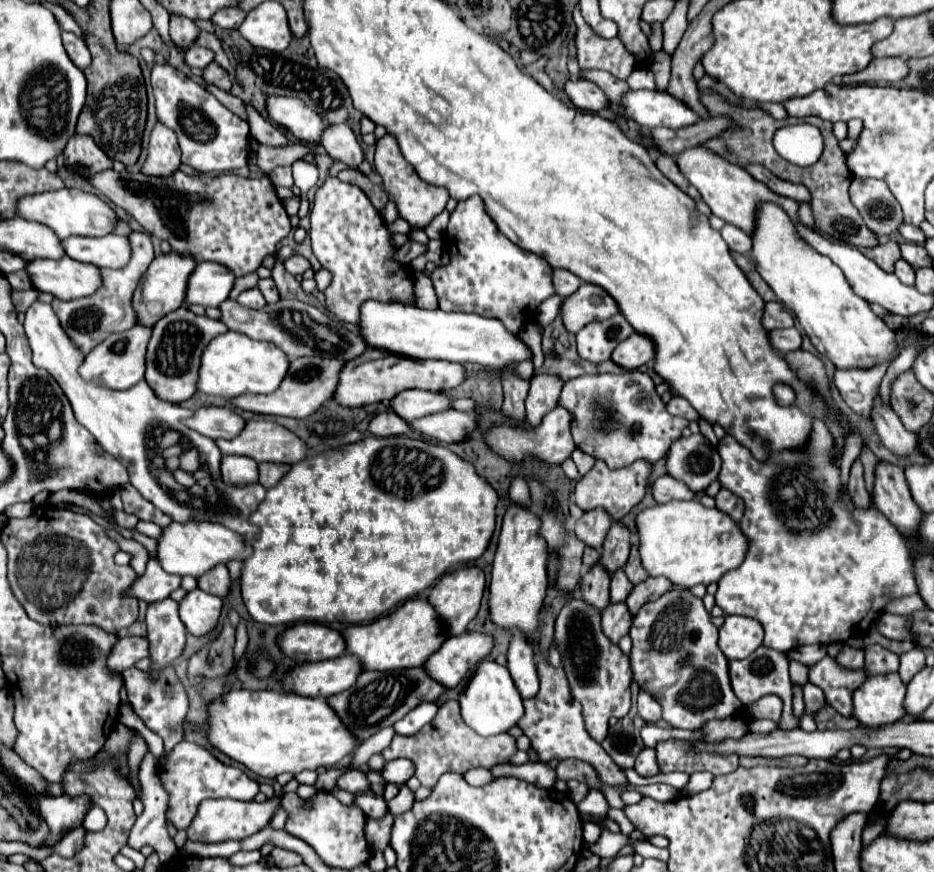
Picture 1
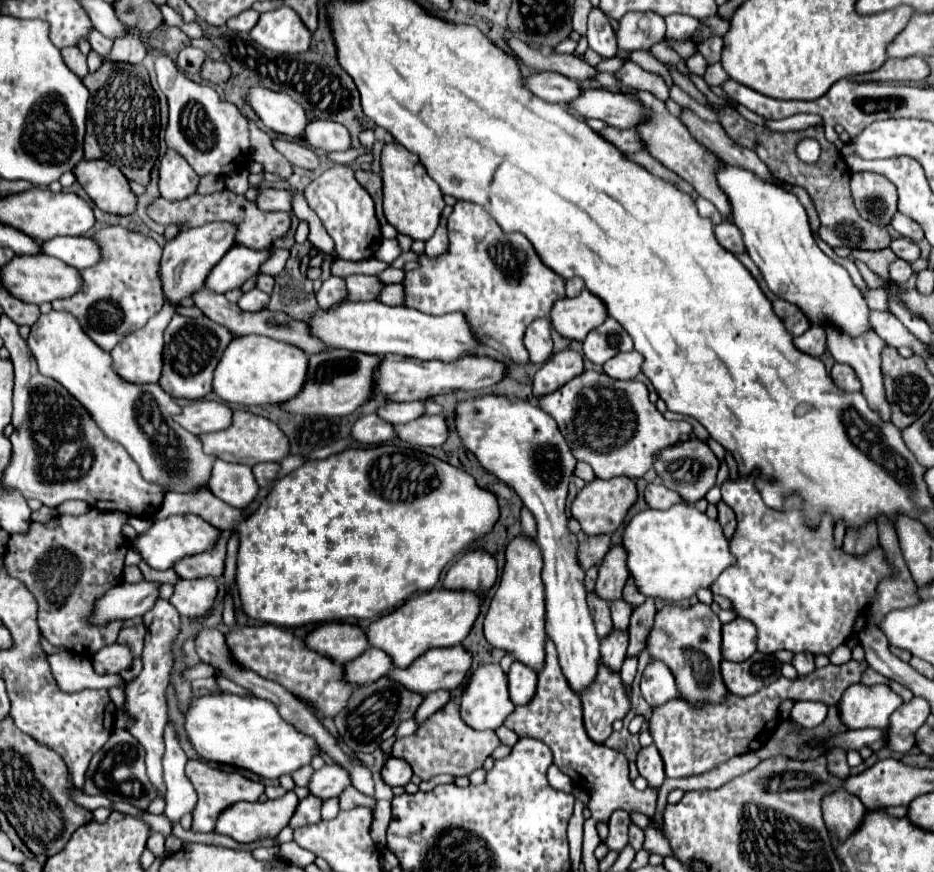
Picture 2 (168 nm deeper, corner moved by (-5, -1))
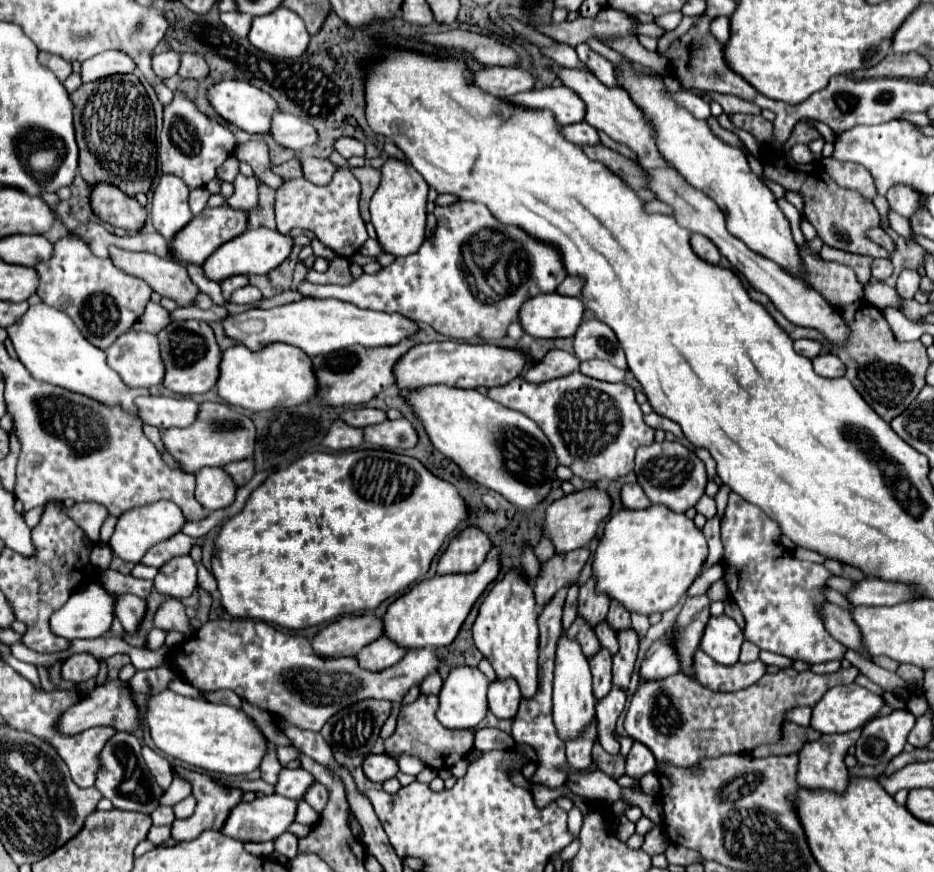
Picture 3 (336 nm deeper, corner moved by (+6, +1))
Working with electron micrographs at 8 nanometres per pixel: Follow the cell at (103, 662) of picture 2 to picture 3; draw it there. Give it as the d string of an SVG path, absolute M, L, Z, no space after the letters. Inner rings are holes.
M73 654L71 658L65 660L63 664L63 678L73 680L73 682L85 682L99 672L99 660L93 654Z

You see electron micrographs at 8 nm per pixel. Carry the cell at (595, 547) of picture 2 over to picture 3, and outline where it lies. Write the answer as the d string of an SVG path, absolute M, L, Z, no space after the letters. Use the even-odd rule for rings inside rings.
M577 548L565 554L555 554L543 564L541 574L533 582L533 592L539 606L545 606L557 590L567 586L569 582L577 582L579 572L589 560L589 548Z

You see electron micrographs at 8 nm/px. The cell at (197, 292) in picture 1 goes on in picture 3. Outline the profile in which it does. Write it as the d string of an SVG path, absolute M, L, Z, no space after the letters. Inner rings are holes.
M257 228L257 230L245 230L245 234L239 234L237 238L225 242L223 246L219 246L203 264L203 272L209 280L215 282L223 282L229 276L237 276L237 274L267 274L269 270L277 268L291 252L293 240L289 236L283 236L279 232L267 230L267 228Z

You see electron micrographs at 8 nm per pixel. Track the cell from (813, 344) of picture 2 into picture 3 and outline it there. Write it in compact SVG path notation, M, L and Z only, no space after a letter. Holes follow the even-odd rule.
M797 340L795 342L795 352L805 356L805 358L815 358L821 352L821 342L815 342L815 340Z

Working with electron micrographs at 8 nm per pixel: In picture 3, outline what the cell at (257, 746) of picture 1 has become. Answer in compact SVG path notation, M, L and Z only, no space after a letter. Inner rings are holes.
M171 690L151 696L147 724L159 750L207 772L221 772L229 776L255 772L269 750L263 730L243 710L227 704L213 704L199 698L181 696Z

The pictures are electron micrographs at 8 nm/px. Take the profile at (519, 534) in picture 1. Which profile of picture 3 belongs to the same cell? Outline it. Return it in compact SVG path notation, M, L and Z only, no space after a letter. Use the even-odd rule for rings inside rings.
M511 568L505 576L493 586L487 598L479 606L479 616L473 624L473 640L481 654L493 664L497 678L513 676L525 698L533 696L537 690L537 616L539 608L535 604L535 594L531 580L523 574L521 568Z

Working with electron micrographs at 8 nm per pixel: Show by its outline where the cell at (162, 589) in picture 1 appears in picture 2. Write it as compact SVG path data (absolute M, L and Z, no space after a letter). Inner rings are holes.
M146 580L138 584L122 582L96 600L88 616L88 624L104 626L114 620L130 620L136 616L144 616L154 606L156 600L158 600L156 582Z

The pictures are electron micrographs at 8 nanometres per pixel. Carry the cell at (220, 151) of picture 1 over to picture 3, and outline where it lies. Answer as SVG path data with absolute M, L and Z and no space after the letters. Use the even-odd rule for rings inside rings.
M173 92L171 104L167 104L163 112L163 130L159 146L161 172L179 174L179 178L183 178L187 186L201 188L215 178L217 168L233 154L235 146L235 134L227 126L203 114L195 106L195 102L187 98L185 92Z

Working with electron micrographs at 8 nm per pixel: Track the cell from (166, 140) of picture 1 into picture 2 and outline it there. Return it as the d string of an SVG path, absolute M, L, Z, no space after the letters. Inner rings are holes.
M168 150L160 160L160 194L166 200L184 200L196 194L198 176L192 166L174 150Z

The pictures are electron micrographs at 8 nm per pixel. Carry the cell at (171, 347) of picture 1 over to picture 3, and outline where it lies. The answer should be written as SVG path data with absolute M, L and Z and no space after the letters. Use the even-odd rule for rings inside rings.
M177 320L167 324L159 334L159 346L161 346L161 360L165 364L165 378L163 386L171 390L173 394L203 394L215 386L215 380L219 376L219 362L221 362L221 350L217 346L215 334L207 322L199 320Z

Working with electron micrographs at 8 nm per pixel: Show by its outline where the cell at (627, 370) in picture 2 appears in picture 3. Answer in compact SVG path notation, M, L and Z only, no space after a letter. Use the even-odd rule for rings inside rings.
M599 358L581 362L579 370L583 374L589 374L591 378L597 378L597 380L603 380L603 382L623 382L623 378L625 378L625 370L613 366L611 362L603 362Z

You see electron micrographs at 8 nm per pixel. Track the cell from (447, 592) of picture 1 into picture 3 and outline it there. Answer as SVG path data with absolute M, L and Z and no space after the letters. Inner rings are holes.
M465 528L439 558L437 574L471 574L485 562L491 548L489 538L479 528Z

